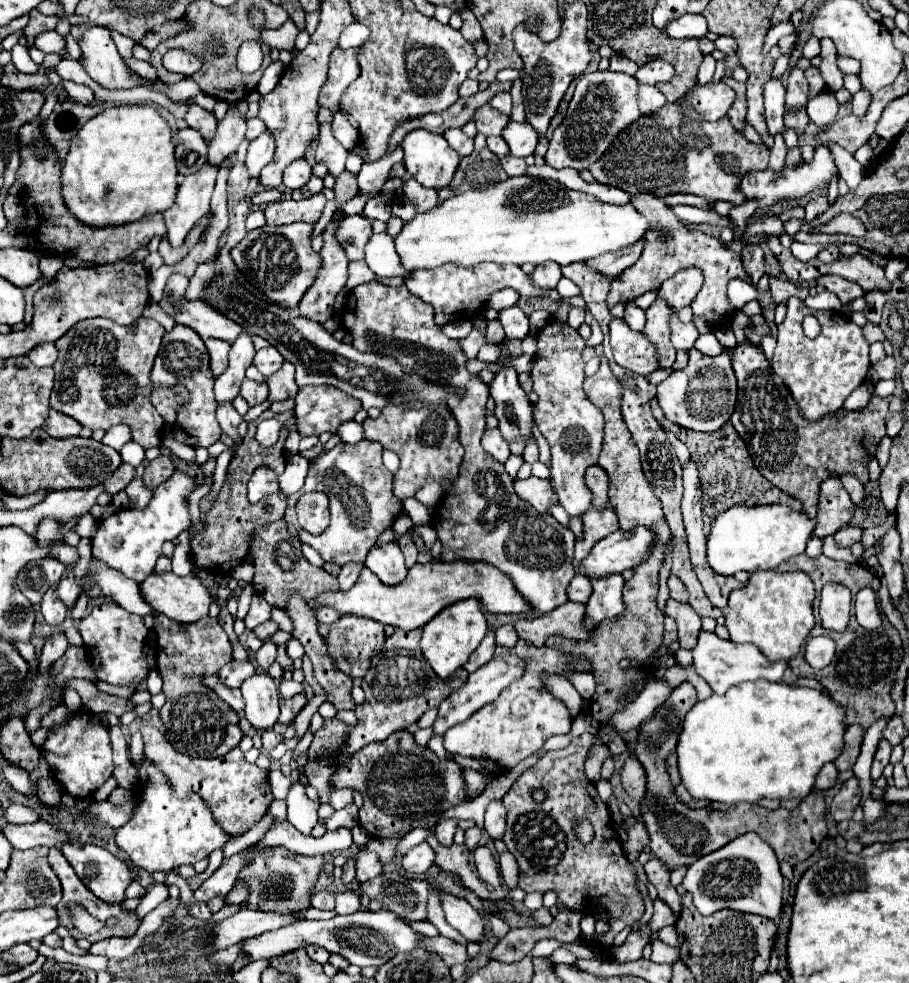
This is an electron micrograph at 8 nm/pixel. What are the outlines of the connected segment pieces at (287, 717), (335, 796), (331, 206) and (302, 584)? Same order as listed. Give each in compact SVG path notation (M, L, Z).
M299 694L291 700L281 700L281 714L279 714L279 724L291 724L293 718L303 710L305 706L305 696Z
M339 788L339 790L331 790L329 794L329 804L339 810L339 808L345 808L347 804L353 802L353 790L351 788Z
M327 201L323 213L320 217L320 220L318 221L318 223L315 226L315 229L313 230L313 234L311 235L311 240L313 240L315 237L317 237L322 233L326 225L332 219L336 210L337 210L336 203L334 201Z
M277 520L277 526L269 526L265 530L261 530L257 542L253 544L253 566L255 566L255 590L275 608L285 610L287 602L293 594L299 594L311 608L315 608L315 598L323 592L329 590L337 590L337 578L329 576L323 568L315 568L311 566L303 554L301 554L301 540L299 538L291 538L287 528L281 526L285 524L285 520Z

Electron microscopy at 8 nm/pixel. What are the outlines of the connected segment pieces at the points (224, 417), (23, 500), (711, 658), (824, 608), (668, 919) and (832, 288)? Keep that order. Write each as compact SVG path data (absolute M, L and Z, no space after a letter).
M223 404L223 408L217 408L217 420L219 420L223 434L227 434L233 440L233 444L241 444L241 436L237 432L237 426L241 424L243 418L237 414L233 404Z
M41 490L37 494L29 494L29 496L13 496L13 494L3 494L1 502L5 504L5 508L9 510L25 510L31 508L35 504L39 504L41 500L45 500L45 496L49 494L49 490Z
M701 632L697 646L693 650L693 666L695 666L697 674L711 686L711 690L715 694L723 694L731 686L745 682L745 680L765 678L765 680L771 680L771 682L779 682L789 664L785 660L781 660L781 662L767 660L753 644L735 644L731 640L721 640L715 634Z
M825 584L821 590L819 616L825 630L842 632L849 624L849 610L852 605L850 590L843 584Z
M655 900L655 912L653 912L653 918L649 920L649 930L651 930L651 936L663 928L663 926L673 926L675 924L675 914L673 910L663 902L663 900Z
M821 276L817 280L817 284L825 286L829 292L833 292L843 304L847 304L847 302L863 296L863 288L859 288L859 284L843 280L841 276Z

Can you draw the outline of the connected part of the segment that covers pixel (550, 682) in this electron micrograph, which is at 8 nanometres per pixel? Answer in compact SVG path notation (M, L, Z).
M549 676L547 678L547 688L551 688L551 692L555 692L555 696L559 696L565 706L571 712L571 718L575 720L583 708L583 698L579 696L579 692L575 690L575 686L567 680L567 678L559 678L559 676Z

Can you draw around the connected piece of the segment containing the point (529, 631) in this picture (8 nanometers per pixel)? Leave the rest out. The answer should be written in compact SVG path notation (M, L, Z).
M565 602L553 612L535 618L517 620L515 630L519 638L535 646L543 646L545 640L553 634L561 634L565 638L575 638L575 640L587 640L591 636L591 628L585 628L583 620L585 620L585 604Z

